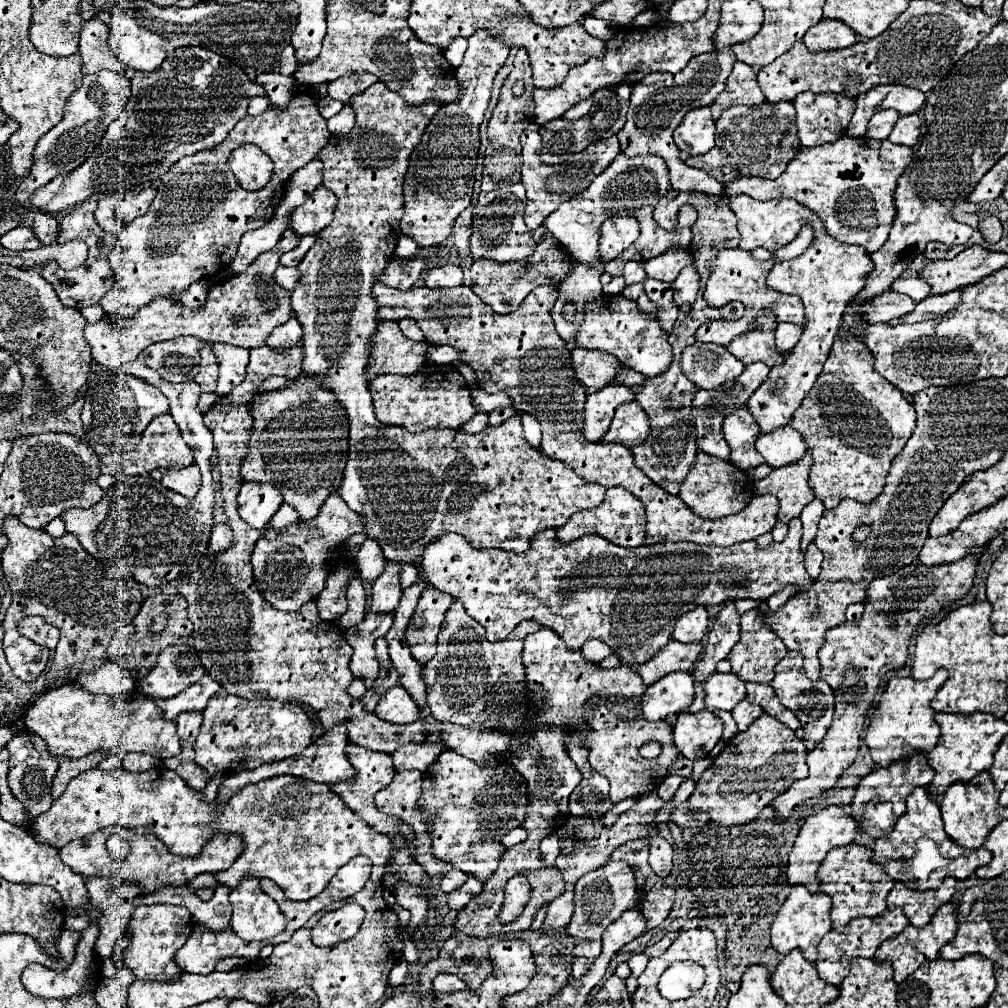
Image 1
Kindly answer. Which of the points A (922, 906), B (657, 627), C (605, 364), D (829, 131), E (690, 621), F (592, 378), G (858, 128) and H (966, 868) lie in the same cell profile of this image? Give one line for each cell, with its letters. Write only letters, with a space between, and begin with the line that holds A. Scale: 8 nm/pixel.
A
B
C F
D
E
G
H

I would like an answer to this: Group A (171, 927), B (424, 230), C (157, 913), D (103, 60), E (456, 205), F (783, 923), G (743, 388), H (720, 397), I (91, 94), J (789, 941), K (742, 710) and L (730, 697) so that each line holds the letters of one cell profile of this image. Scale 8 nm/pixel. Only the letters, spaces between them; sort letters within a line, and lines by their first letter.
A C
B E
D
F J
G H
I
K
L

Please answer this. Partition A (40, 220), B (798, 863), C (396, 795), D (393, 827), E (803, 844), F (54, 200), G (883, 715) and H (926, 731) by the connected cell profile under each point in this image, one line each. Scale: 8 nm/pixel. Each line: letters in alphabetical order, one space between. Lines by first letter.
A
B E
C
D
F
G H

